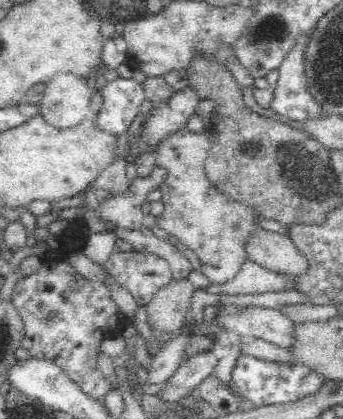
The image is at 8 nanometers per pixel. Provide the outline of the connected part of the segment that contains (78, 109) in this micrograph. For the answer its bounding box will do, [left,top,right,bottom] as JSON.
[38,72,96,129]

